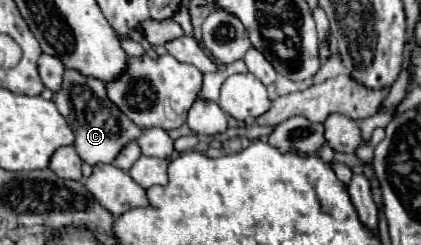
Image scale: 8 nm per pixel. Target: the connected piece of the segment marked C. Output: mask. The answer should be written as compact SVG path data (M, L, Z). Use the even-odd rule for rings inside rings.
M65 69L63 73L63 85L61 89L53 95L53 101L59 109L61 115L69 121L75 133L75 143L73 147L77 149L79 157L87 161L89 165L95 163L113 163L119 151L129 143L135 141L141 135L141 129L135 127L107 97L105 93L105 83L99 79L89 79L81 75L79 71ZM67 103L71 103L71 113L67 113Z

